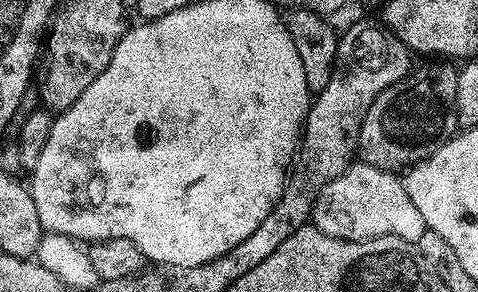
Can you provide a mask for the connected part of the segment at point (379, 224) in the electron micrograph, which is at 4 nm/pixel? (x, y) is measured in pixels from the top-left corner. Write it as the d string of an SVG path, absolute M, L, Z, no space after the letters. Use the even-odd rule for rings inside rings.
M364 162L350 164L346 172L339 174L339 178L335 178L331 182L327 182L327 186L323 186L319 198L313 204L311 224L323 234L339 240L370 240L371 238L394 236L416 244L417 240L423 238L423 234L427 231L423 222L423 214L419 214L419 210L415 210L415 202L411 202L411 198L407 198L402 177L392 171L376 168L374 164Z

